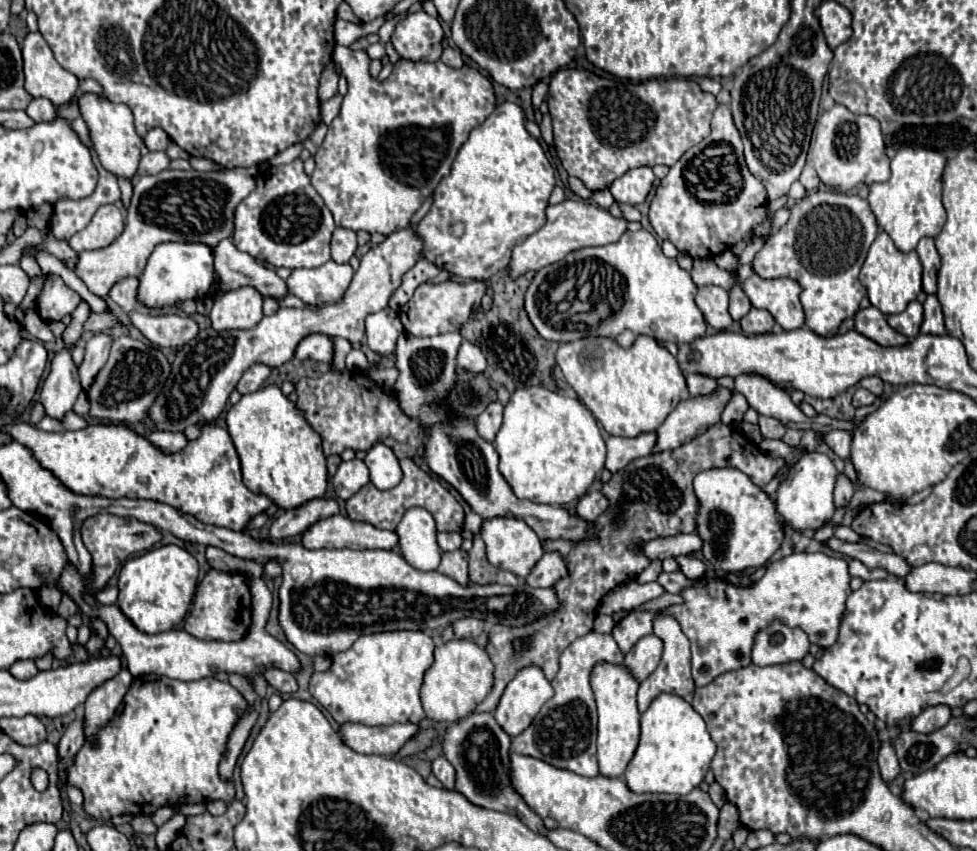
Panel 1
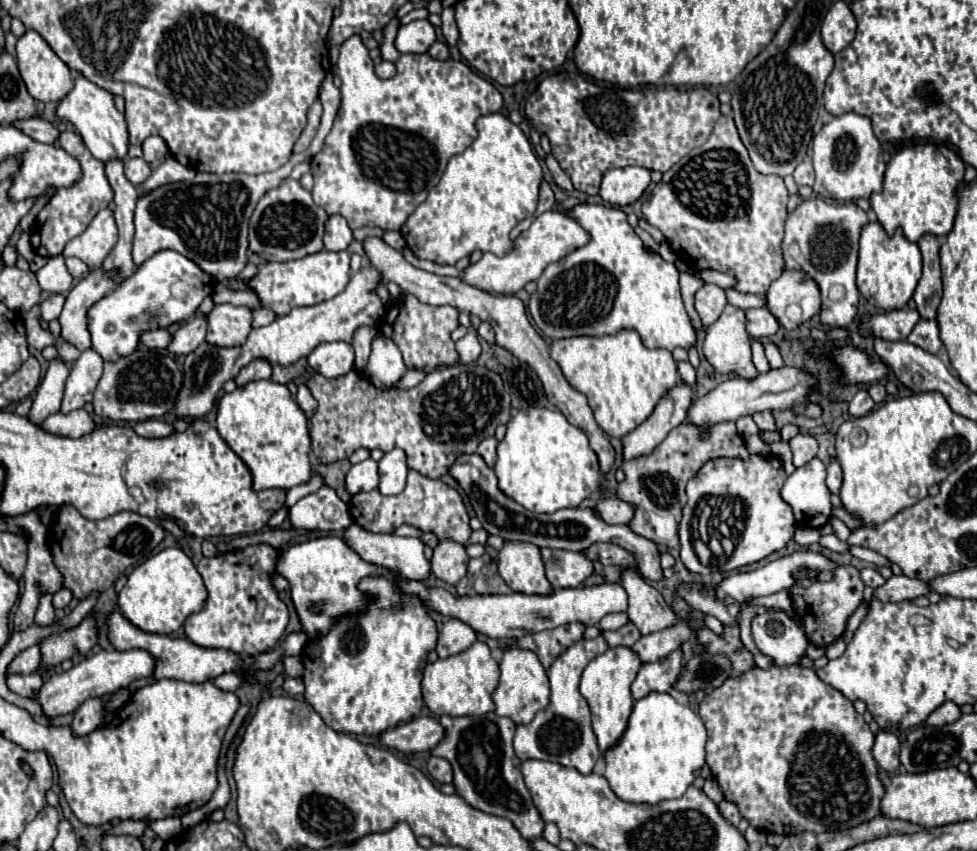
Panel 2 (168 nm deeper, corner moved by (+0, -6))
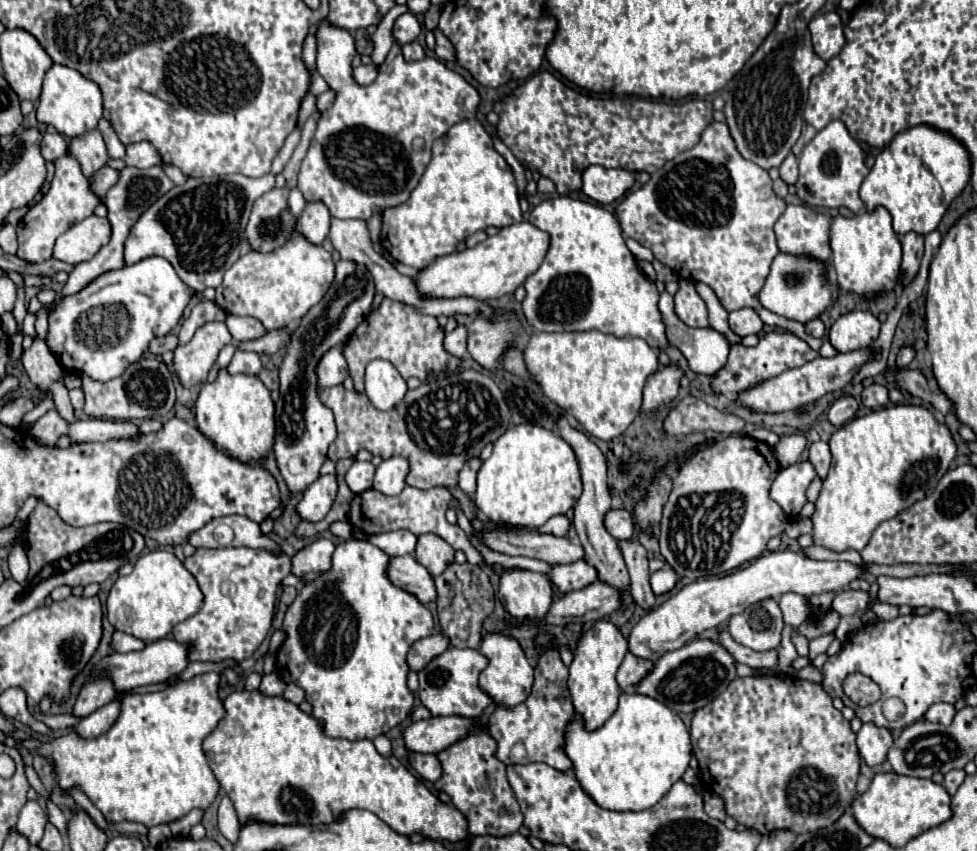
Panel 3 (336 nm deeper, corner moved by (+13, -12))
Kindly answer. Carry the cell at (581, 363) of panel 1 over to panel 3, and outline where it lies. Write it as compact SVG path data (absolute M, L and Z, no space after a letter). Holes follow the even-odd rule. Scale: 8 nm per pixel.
M601 331L535 333L525 349L525 363L541 391L573 415L581 427L603 441L621 435L641 409L641 393L649 375L657 373L657 351L637 337L615 337Z

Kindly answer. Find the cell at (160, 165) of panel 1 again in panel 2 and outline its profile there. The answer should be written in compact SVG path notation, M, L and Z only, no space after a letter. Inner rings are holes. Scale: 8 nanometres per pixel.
M126 159L124 175L132 185L140 185L150 175L150 165L144 159Z

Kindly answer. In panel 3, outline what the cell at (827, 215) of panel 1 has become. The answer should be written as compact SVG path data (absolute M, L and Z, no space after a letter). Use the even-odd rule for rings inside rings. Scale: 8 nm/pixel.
M787 205L785 213L775 223L777 247L787 255L805 255L829 267L829 223L831 217L813 211L805 205Z

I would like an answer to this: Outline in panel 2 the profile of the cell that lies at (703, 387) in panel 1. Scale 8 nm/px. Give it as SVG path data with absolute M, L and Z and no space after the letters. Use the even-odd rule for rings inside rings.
M680 361L678 363L678 373L680 373L680 379L684 383L688 383L688 385L696 383L696 369L688 361Z

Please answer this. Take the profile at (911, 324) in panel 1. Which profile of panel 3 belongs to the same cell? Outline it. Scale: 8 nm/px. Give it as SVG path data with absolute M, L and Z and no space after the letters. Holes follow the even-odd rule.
M851 311L841 315L831 331L829 341L839 353L849 353L857 349L871 347L879 337L881 321L869 311Z

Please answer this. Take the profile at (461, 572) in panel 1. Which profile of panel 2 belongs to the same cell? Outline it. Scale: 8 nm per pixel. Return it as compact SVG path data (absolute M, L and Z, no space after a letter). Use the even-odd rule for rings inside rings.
M440 539L430 559L432 573L450 585L456 585L466 575L468 559L470 557L466 555L466 549L460 543L452 539Z

